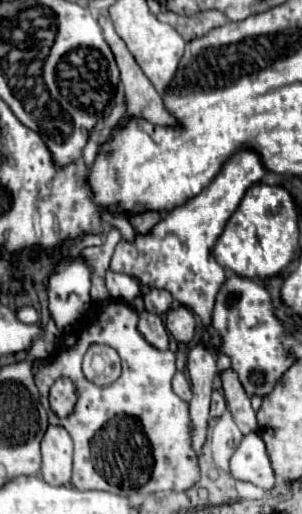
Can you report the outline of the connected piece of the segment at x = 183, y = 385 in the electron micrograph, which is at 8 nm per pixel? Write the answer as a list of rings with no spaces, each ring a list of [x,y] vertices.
[[[177,371],[175,377],[173,377],[173,391],[183,399],[183,401],[189,401],[193,395],[191,395],[191,383],[187,381],[187,375],[183,371]]]

